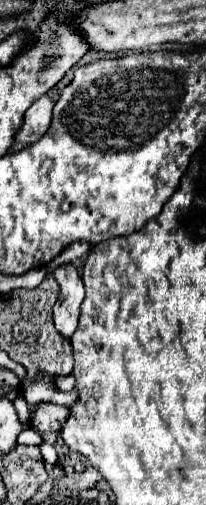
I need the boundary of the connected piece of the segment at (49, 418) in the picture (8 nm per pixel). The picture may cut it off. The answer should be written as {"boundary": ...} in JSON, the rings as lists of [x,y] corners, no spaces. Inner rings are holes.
{"boundary":[[[41,402],[41,404],[37,404],[37,410],[29,422],[31,422],[31,426],[39,428],[39,432],[59,432],[63,422],[67,420],[67,416],[69,416],[67,406]]]}

